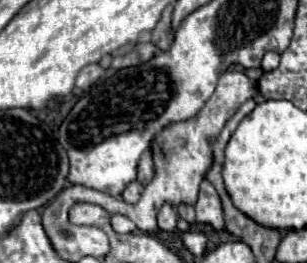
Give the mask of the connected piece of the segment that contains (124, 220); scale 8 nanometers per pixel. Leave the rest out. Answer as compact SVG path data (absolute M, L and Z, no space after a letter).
M121 214L111 216L111 224L113 224L113 228L115 228L117 232L121 232L121 234L127 234L127 232L135 232L135 230L137 230L135 224L133 224L127 216L121 216Z

